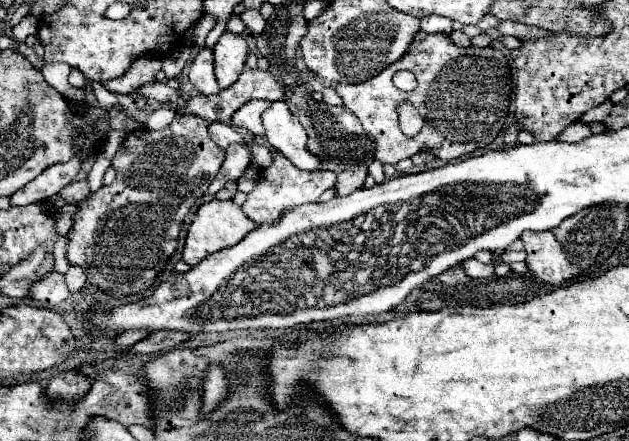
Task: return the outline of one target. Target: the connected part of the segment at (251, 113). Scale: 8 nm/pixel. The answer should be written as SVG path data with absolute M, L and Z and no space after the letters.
M251 100L251 102L243 104L233 114L231 124L251 132L257 138L265 138L265 128L261 126L261 114L265 112L265 106L269 106L269 102L265 102L265 100Z

